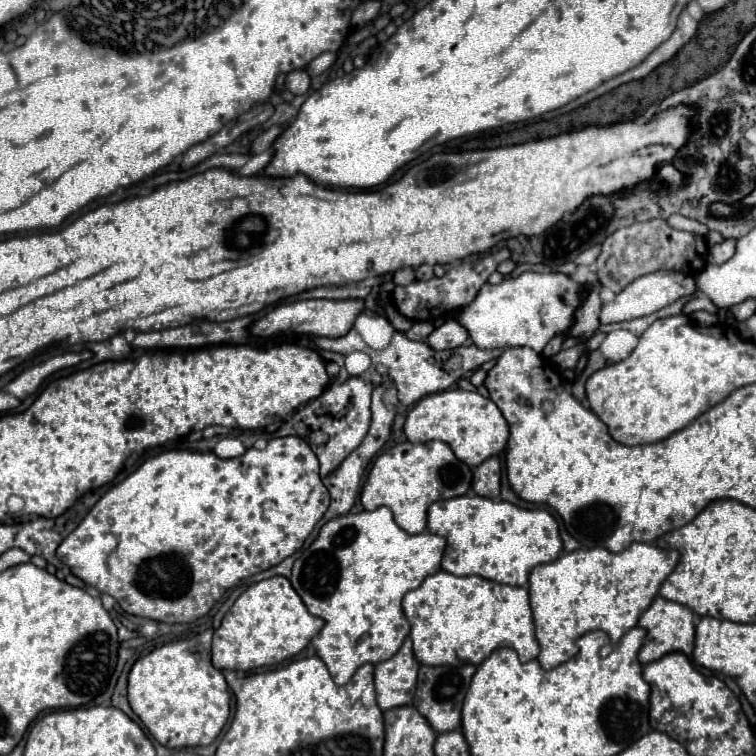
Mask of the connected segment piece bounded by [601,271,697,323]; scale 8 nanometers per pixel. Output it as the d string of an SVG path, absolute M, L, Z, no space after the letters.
M655 271L655 273L649 273L649 275L637 277L623 291L619 291L613 301L603 305L601 323L617 323L617 321L645 317L645 315L655 313L657 309L663 309L665 305L677 301L679 297L693 295L695 291L697 291L695 279L691 275L683 275L683 273L677 273L677 271Z

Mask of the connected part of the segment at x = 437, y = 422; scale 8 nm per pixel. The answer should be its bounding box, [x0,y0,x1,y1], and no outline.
[405,389,509,467]

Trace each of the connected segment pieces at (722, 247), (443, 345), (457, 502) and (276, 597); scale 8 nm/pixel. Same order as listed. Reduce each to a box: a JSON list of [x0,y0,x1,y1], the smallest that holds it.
[[709,239,735,265],[425,319,467,351],[427,495,563,585],[213,575,325,671]]

